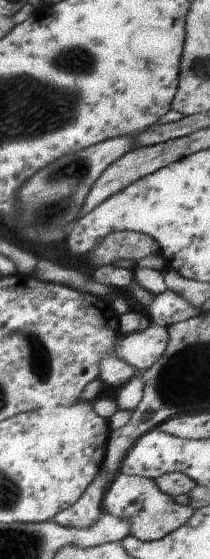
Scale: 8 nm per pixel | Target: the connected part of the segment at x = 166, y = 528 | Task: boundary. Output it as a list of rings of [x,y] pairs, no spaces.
[[[120,473],[111,479],[102,497],[102,509],[105,514],[112,517],[126,519],[130,523],[129,535],[143,542],[162,539],[165,535],[182,527],[188,518],[194,515],[194,507],[176,503],[174,498],[158,489],[154,480]]]

